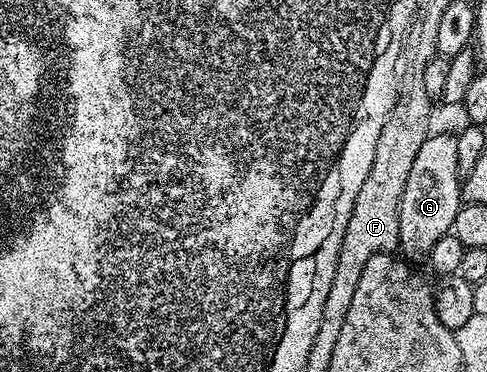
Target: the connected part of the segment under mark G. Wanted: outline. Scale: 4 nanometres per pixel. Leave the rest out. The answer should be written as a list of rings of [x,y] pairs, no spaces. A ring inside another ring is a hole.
[[[431,133],[426,142],[422,142],[417,157],[414,158],[413,168],[406,180],[406,187],[402,194],[402,202],[399,204],[399,251],[401,255],[410,262],[425,261],[430,250],[438,240],[452,229],[454,217],[461,206],[460,199],[460,177],[458,170],[458,144],[453,133],[436,134]]]

